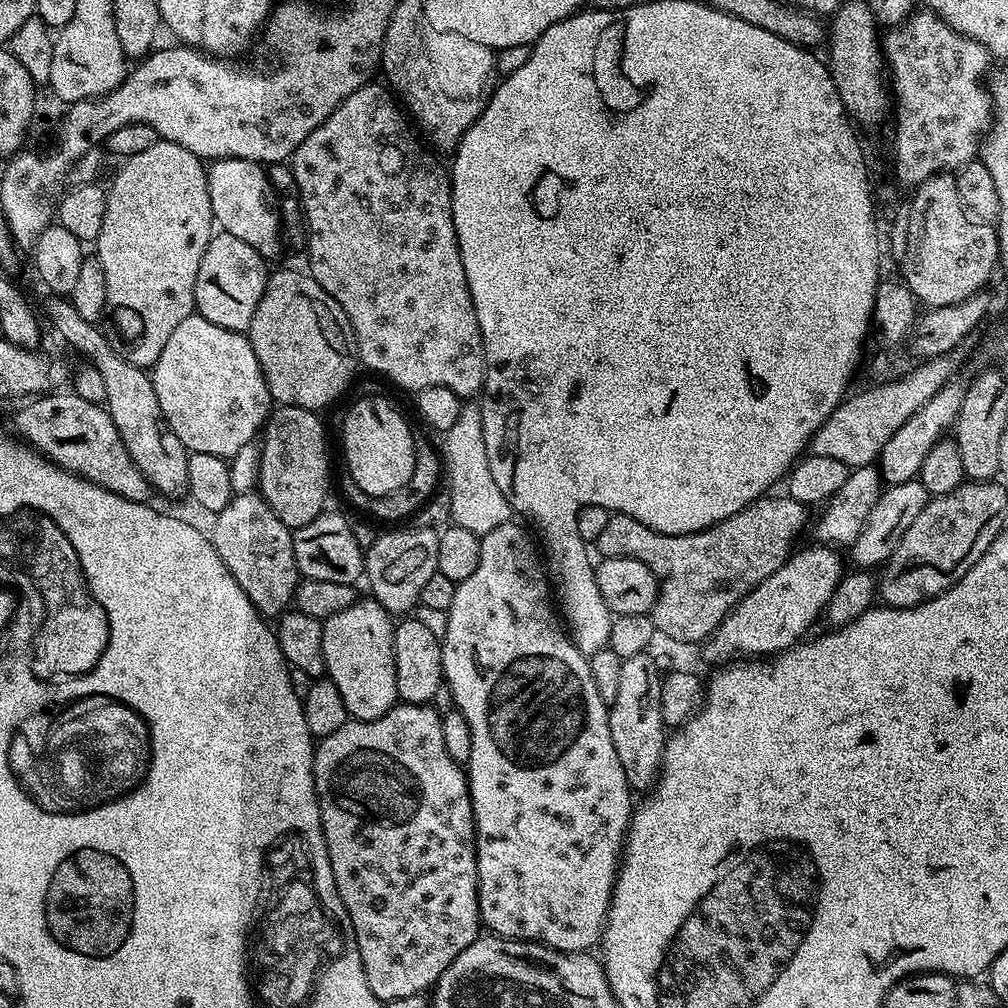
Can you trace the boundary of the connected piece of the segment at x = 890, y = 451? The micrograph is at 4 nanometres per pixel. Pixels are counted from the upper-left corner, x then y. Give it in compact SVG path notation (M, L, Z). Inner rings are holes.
M956 380L949 381L946 387L938 390L938 394L934 394L934 398L930 398L930 402L926 402L926 406L922 406L922 410L915 412L897 430L894 438L890 438L890 442L886 442L878 461L880 479L885 485L910 482L919 477L920 467L926 459L926 454L930 454L930 450L939 440L945 439L947 432L944 431L947 429L949 431L955 425L965 389L962 384L959 385L957 382Z

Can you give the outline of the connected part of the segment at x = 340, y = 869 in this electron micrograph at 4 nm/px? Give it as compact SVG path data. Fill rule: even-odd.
M398 702L389 712L382 714L382 718L374 718L373 720L354 720L350 718L345 724L338 726L338 730L334 730L334 734L323 737L314 748L316 797L320 800L320 821L322 822L322 830L324 831L326 850L330 858L330 870L334 870L334 886L338 886L338 894L342 898L342 906L346 906L346 914L350 914L352 935L358 942L358 954L362 958L362 966L366 970L366 982L370 986L372 993L381 1002L387 1002L394 998L410 998L411 996L419 996L427 993L435 985L439 976L444 973L446 966L450 966L450 962L454 962L454 958L458 958L458 954L462 954L462 950L466 950L466 946L470 946L470 942L474 942L476 937L481 935L482 932L480 903L478 902L478 882L476 881L476 823L474 822L474 810L470 802L468 777L462 765L454 762L454 758L450 758L450 750L446 750L446 741L442 738L441 713L439 711L435 712L434 709L435 707L432 704L405 704Z

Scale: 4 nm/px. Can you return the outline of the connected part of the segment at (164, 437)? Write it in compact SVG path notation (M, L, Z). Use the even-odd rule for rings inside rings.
M60 296L50 299L52 300L48 304L48 314L55 330L74 351L81 352L86 358L84 360L102 374L105 387L104 404L110 418L114 418L114 426L118 426L118 434L122 434L122 442L126 442L126 450L130 450L130 458L134 458L134 466L142 470L153 493L183 497L188 490L186 462L189 451L182 446L174 430L170 430L162 414L162 406L158 406L158 394L154 394L151 375L120 355L117 345L113 341L111 344L96 329L97 325L93 321L82 318L82 314L74 310L69 299Z

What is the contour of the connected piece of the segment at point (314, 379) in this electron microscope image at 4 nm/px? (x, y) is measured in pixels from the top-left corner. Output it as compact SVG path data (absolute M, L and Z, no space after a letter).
M273 271L268 278L268 285L262 294L262 302L258 302L258 310L254 310L254 318L250 322L246 333L248 340L252 344L254 354L258 358L258 362L262 366L262 374L268 383L268 389L272 395L273 401L277 405L287 406L290 408L311 408L313 410L321 410L327 404L332 404L344 392L344 387L352 380L352 375L358 369L358 353L356 350L356 336L352 333L352 323L346 318L346 314L342 310L342 306L338 306L338 302L330 294L326 294L326 290L322 290L322 286L318 286L318 282L313 280L307 271L301 272L276 272Z

